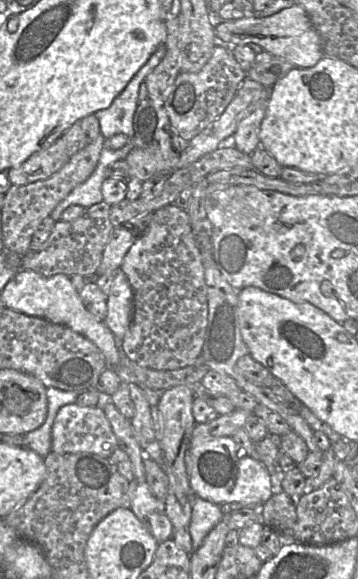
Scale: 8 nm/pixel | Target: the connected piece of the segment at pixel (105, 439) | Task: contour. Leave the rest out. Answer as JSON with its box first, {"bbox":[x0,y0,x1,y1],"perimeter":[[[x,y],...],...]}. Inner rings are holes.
{"bbox":[51,406,119,458],"perimeter":[[[62,406],[52,426],[51,451],[58,454],[92,453],[109,458],[119,447],[112,427],[100,406]]]}

